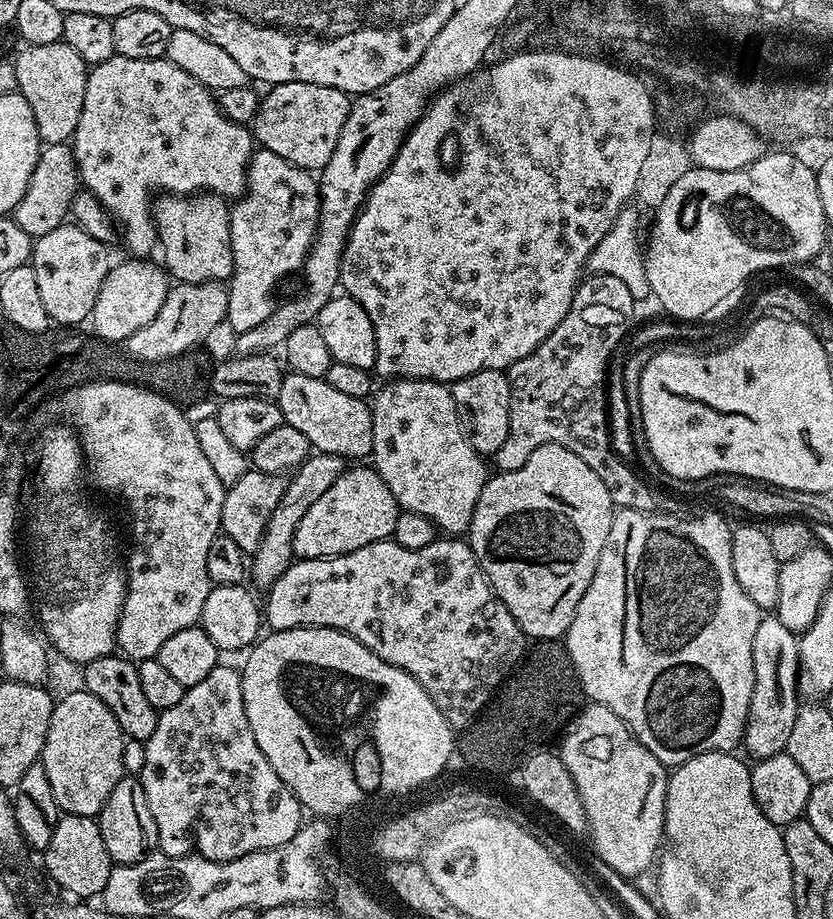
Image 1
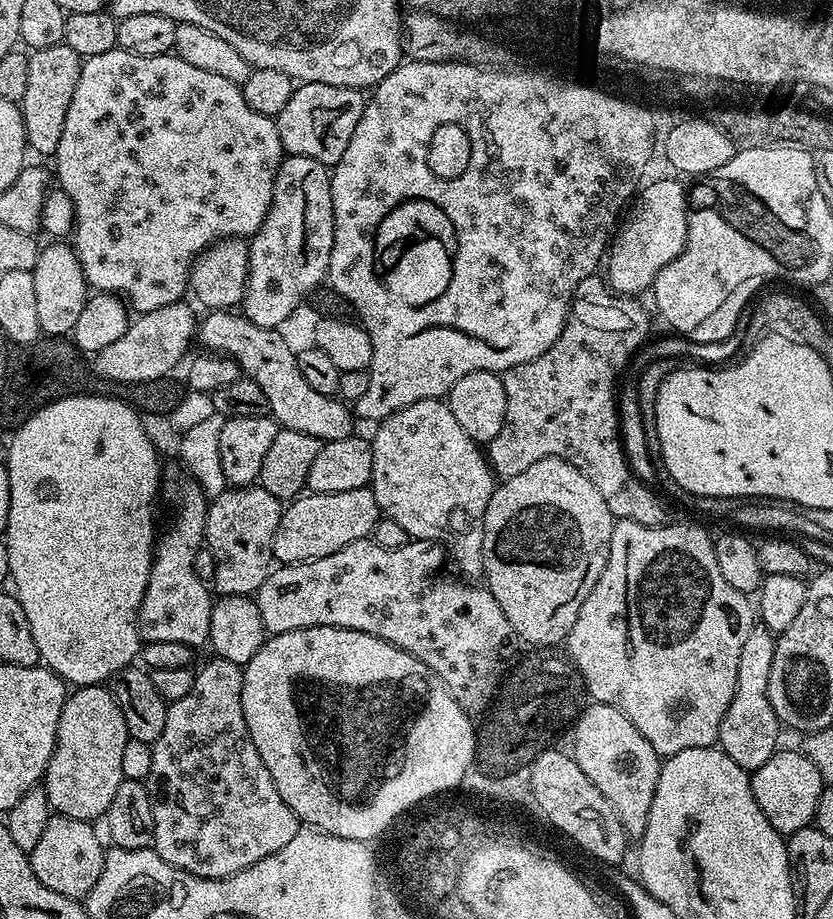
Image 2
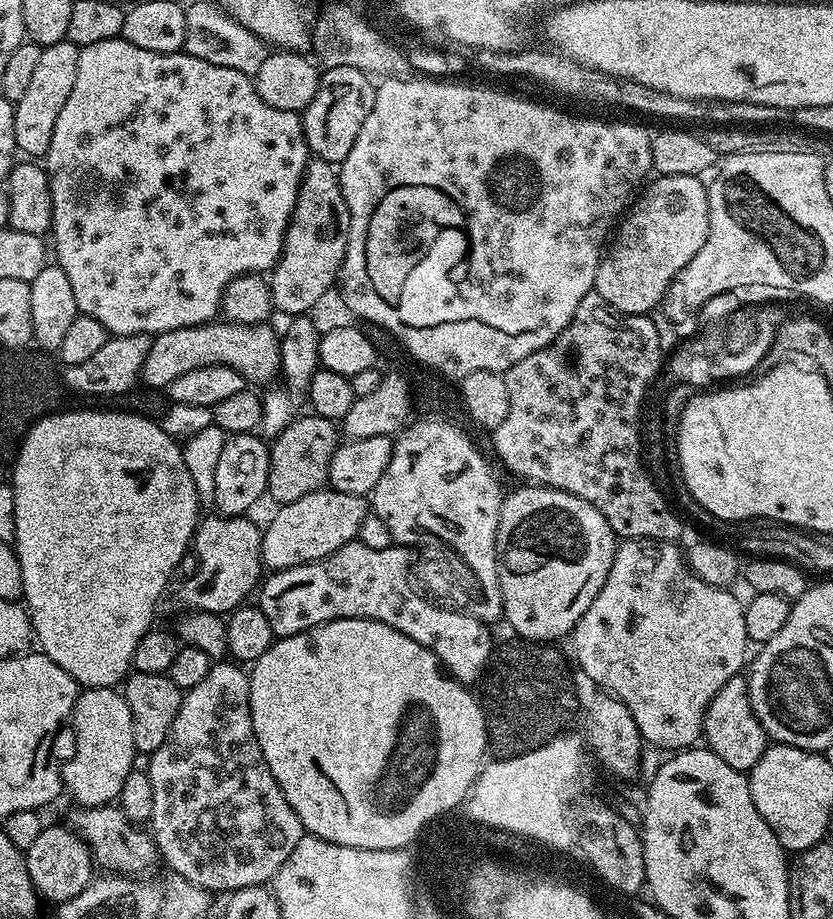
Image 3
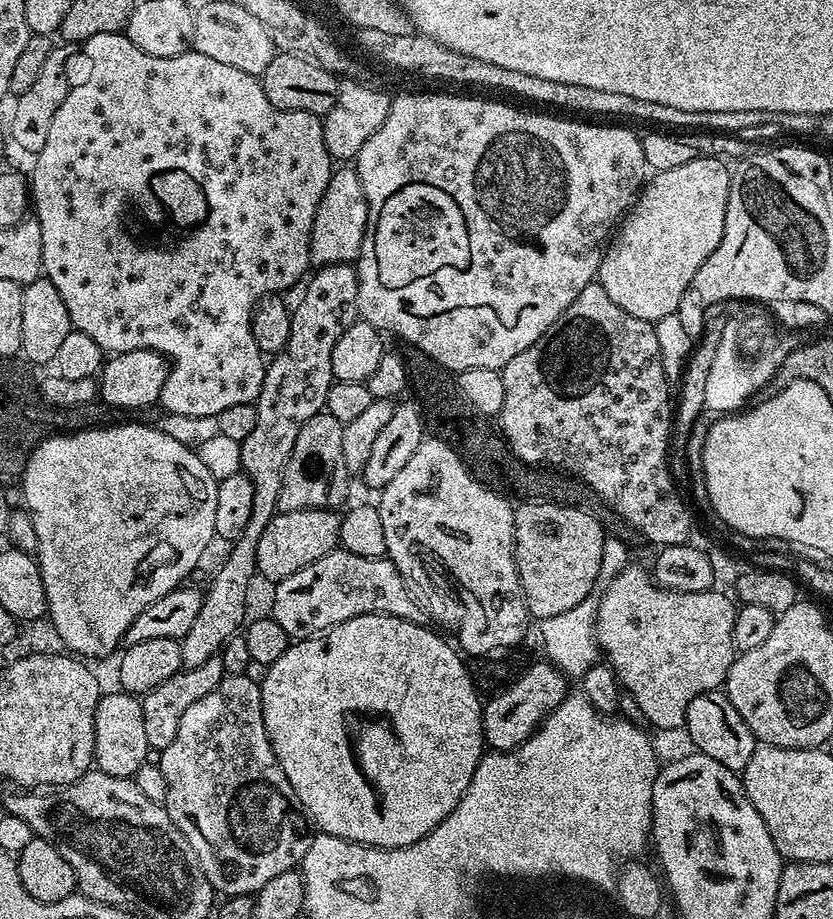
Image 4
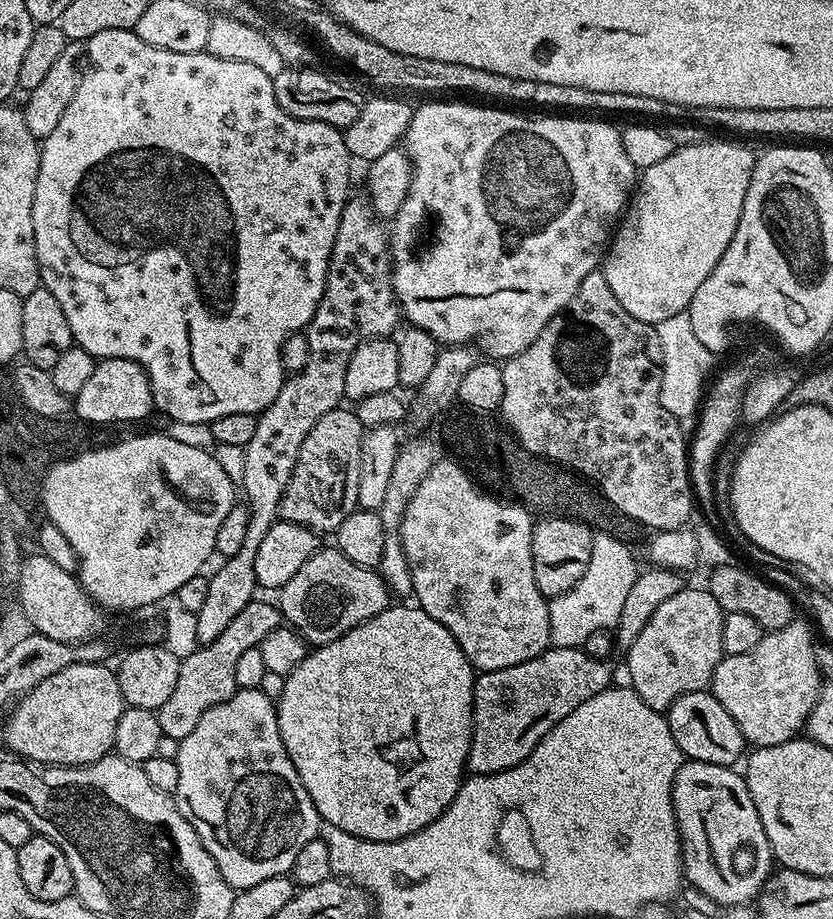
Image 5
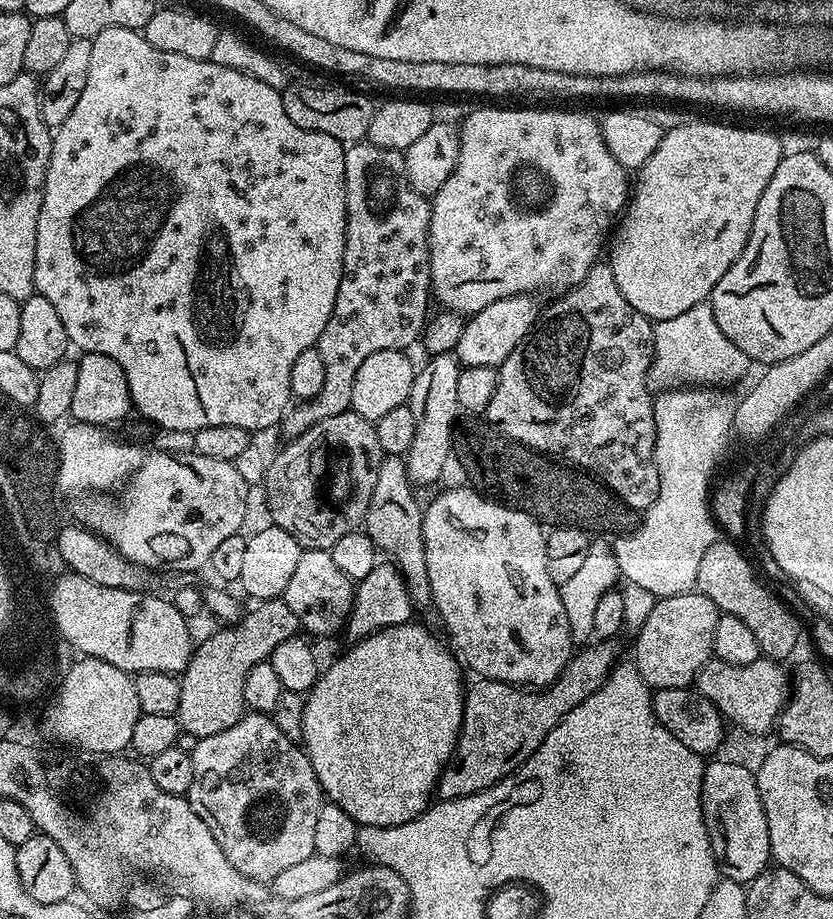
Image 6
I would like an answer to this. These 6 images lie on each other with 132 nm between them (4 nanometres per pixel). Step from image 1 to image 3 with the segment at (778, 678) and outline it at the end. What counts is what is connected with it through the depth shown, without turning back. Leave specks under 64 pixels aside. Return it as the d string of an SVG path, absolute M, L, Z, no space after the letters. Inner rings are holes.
M743 675L730 678L726 686L722 686L718 694L714 694L704 715L702 740L708 751L718 754L718 758L722 758L726 766L734 766L734 770L745 774L752 771L758 758L762 758L765 748L769 747L769 738L750 706L748 682Z

